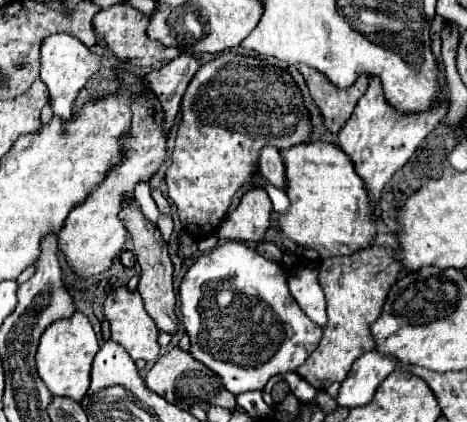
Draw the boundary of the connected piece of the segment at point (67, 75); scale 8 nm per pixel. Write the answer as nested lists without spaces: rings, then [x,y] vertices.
[[[57,33],[43,41],[41,45],[41,79],[49,89],[49,103],[53,109],[53,115],[69,121],[73,117],[73,103],[79,93],[79,89],[85,85],[85,81],[101,67],[99,55],[91,53],[79,39]]]

